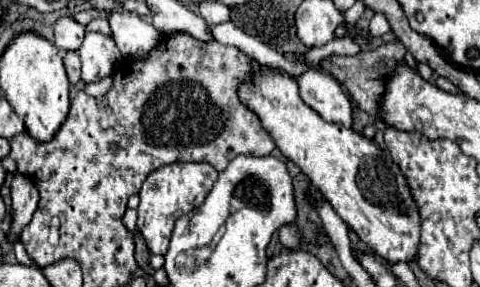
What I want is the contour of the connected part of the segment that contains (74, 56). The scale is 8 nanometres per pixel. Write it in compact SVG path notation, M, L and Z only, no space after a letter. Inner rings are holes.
M66 51L64 53L64 67L66 67L68 79L72 85L76 81L80 81L80 55L78 55L78 51Z

